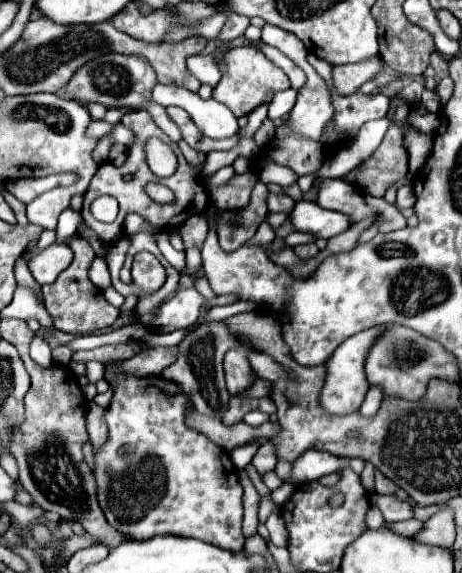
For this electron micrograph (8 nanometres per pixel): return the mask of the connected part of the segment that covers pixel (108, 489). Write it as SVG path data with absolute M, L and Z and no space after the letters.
M111 372L107 380L113 390L111 404L105 412L109 438L101 448L93 448L95 466L93 476L97 482L97 498L103 514L115 530L131 534L137 540L147 540L157 534L191 536L231 552L243 550L243 504L241 484L229 452L215 446L203 432L187 426L185 416L193 410L191 400L183 394L181 386L161 376L139 378L135 374Z

